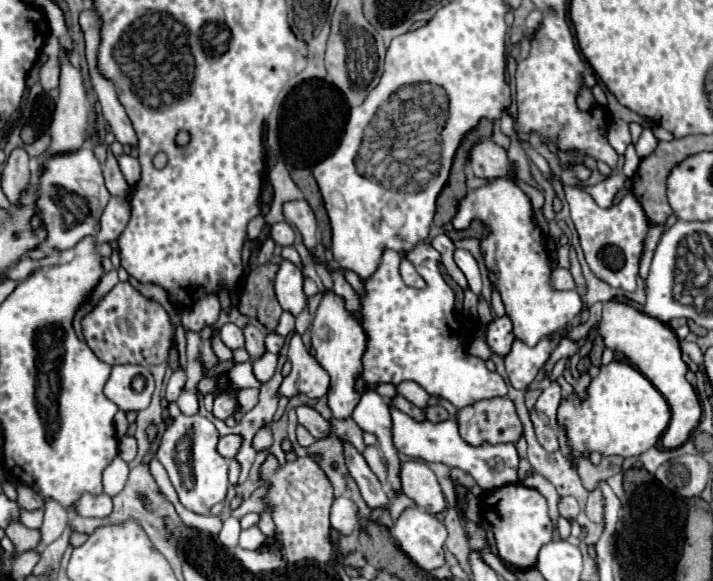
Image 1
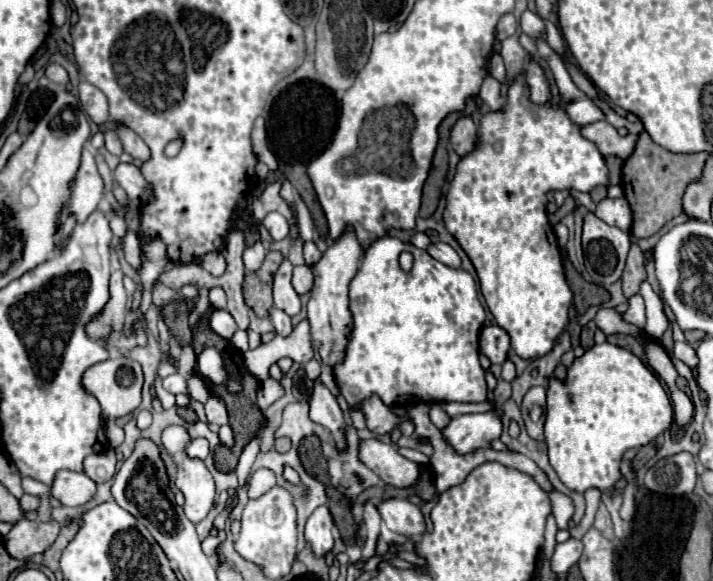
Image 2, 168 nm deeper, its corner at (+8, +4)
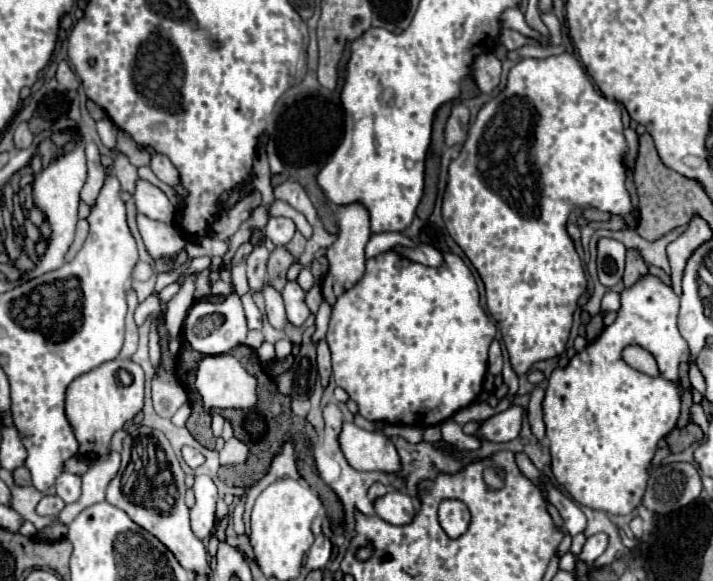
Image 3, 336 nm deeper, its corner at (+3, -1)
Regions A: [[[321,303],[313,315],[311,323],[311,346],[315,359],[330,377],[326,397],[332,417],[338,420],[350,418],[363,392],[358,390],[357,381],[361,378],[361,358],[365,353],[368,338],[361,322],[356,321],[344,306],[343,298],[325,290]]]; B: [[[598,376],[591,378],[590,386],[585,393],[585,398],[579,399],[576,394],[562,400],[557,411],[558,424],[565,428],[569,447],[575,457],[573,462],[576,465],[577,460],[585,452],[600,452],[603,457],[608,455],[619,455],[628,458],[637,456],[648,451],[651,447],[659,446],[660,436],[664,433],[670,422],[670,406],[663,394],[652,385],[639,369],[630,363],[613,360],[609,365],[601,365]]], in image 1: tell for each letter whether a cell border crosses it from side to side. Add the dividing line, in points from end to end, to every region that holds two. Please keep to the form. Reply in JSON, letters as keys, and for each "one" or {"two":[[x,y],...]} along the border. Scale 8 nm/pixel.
{"A":"one","B":"one"}

